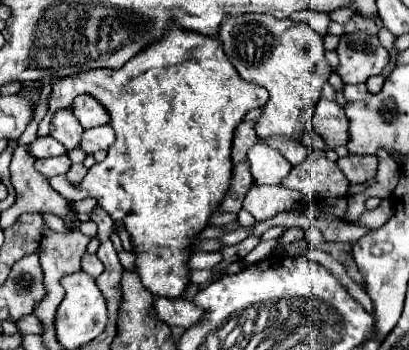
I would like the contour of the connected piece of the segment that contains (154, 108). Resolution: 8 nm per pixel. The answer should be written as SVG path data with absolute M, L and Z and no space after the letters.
M169 21L169 27L165 29L165 37L161 37L161 41L157 41L157 45L149 45L149 49L141 49L141 53L137 53L135 57L131 57L121 69L89 69L89 71L81 71L77 75L71 75L71 77L63 77L63 79L57 79L55 85L53 85L53 91L51 91L51 99L49 99L48 111L38 126L38 137L45 137L49 135L49 125L55 115L57 109L63 109L63 107L69 107L73 97L77 95L93 95L93 99L97 99L103 109L109 113L109 125L113 127L117 139L115 143L107 149L107 157L105 161L101 163L95 163L89 173L85 175L85 179L81 181L81 189L75 189L67 179L65 175L59 175L59 177L53 177L49 179L49 185L61 193L65 199L69 201L79 201L79 199L85 199L85 197L93 197L101 203L101 207L117 221L121 219L125 223L125 229L129 231L131 239L133 239L133 245L135 245L135 251L137 251L137 273L141 277L141 283L157 297L169 297L169 299L175 299L179 297L185 287L187 287L187 273L189 269L185 267L187 259L189 259L189 247L193 245L191 243L191 237L197 235L209 221L211 213L217 211L217 205L219 201L223 199L225 191L229 189L229 181L231 181L231 139L233 139L233 131L235 127L239 125L239 121L243 119L243 115L251 109L257 109L261 105L267 103L269 99L269 93L259 87L257 83L249 83L245 79L239 77L239 73L235 71L233 65L229 65L229 59L227 55L223 53L223 47L221 47L221 41L217 37L201 37L201 33L185 33L183 29L177 29L177 25L173 25L173 21Z

